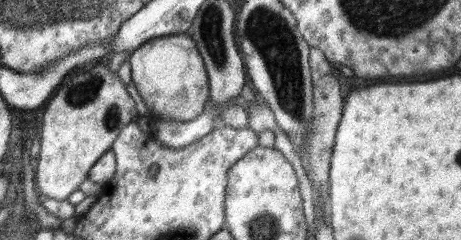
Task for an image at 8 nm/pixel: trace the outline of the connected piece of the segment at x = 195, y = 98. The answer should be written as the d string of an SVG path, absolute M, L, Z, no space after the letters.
M188 32L160 36L148 40L132 52L129 62L132 67L132 82L136 86L146 107L148 107L148 111L152 115L152 121L155 119L192 121L195 117L198 117L198 114L205 110L204 103L209 100L209 78L207 77L203 57L197 50L196 42Z

